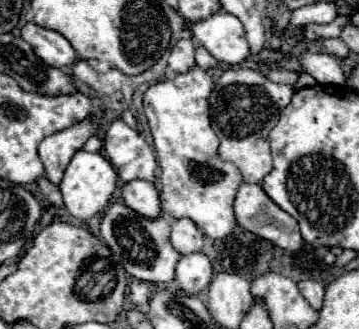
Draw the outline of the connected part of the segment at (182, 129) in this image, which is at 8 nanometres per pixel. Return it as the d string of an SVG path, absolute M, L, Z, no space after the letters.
M194 66L172 80L162 78L144 92L144 114L154 136L156 158L162 168L160 206L172 218L192 220L210 238L226 238L234 226L234 192L242 184L242 174L218 156L218 136L210 126L208 98L214 78L208 70Z

